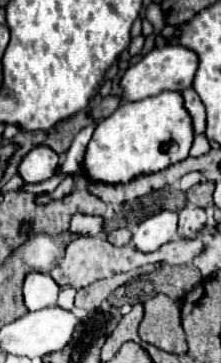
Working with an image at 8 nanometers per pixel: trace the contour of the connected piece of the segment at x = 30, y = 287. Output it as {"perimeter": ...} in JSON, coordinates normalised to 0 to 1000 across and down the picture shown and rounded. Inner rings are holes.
{"perimeter":[[[145,749],[109,771],[109,837],[127,854],[244,843],[262,826],[262,804],[262,782],[217,755]]]}

